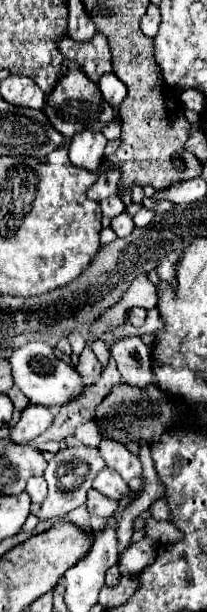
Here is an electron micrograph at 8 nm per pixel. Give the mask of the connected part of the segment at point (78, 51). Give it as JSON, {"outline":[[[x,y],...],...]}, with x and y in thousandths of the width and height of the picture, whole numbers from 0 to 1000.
{"outline":[[[464,52],[435,69],[357,69],[348,62],[309,62],[290,85],[329,98],[377,101],[444,134],[473,134],[493,121],[541,118],[541,98],[522,95],[522,69],[502,56]]]}

